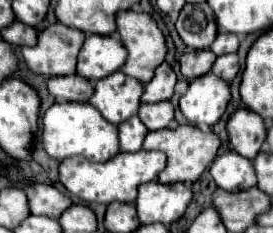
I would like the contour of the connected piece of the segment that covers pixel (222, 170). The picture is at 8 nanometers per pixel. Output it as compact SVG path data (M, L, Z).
M225 152L211 164L211 176L215 184L229 192L241 192L257 184L253 164L237 152Z

